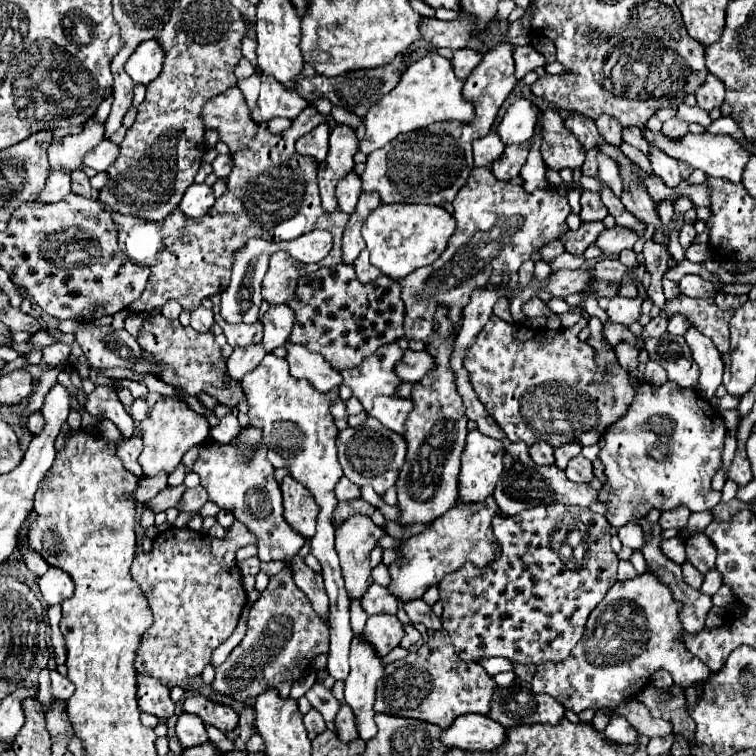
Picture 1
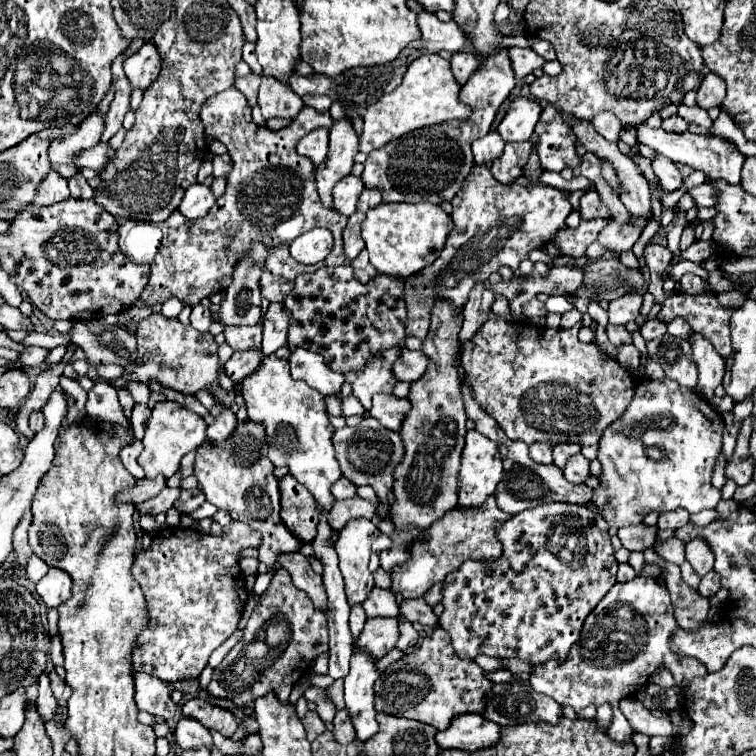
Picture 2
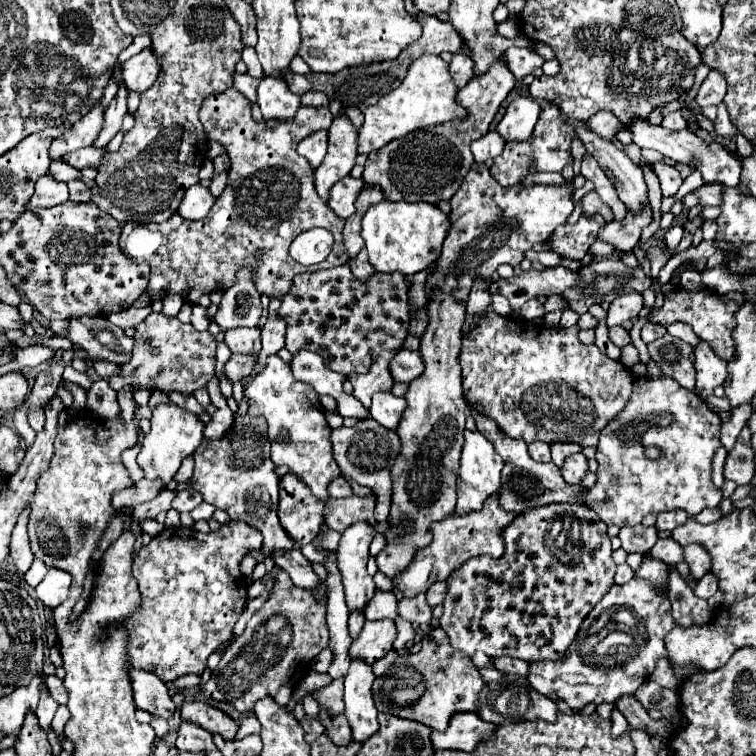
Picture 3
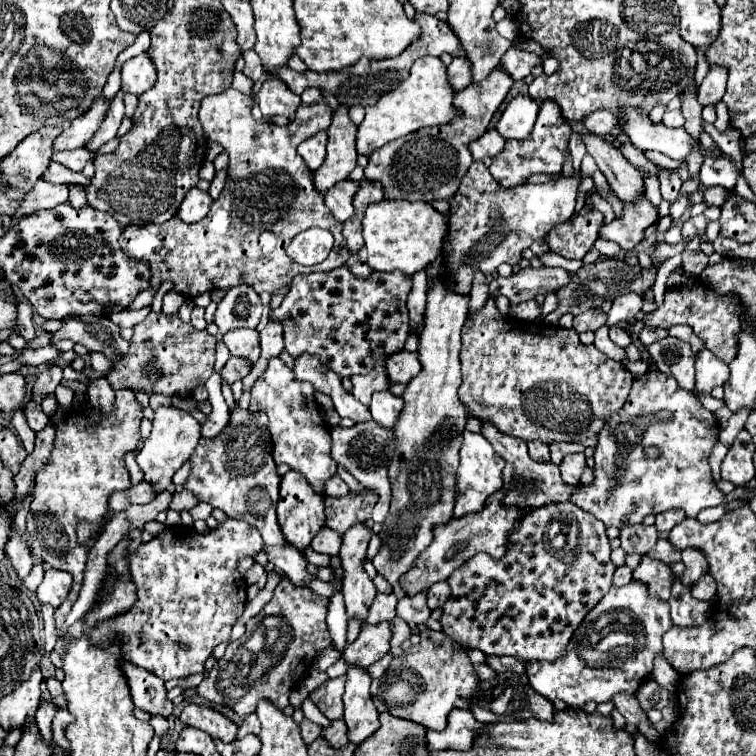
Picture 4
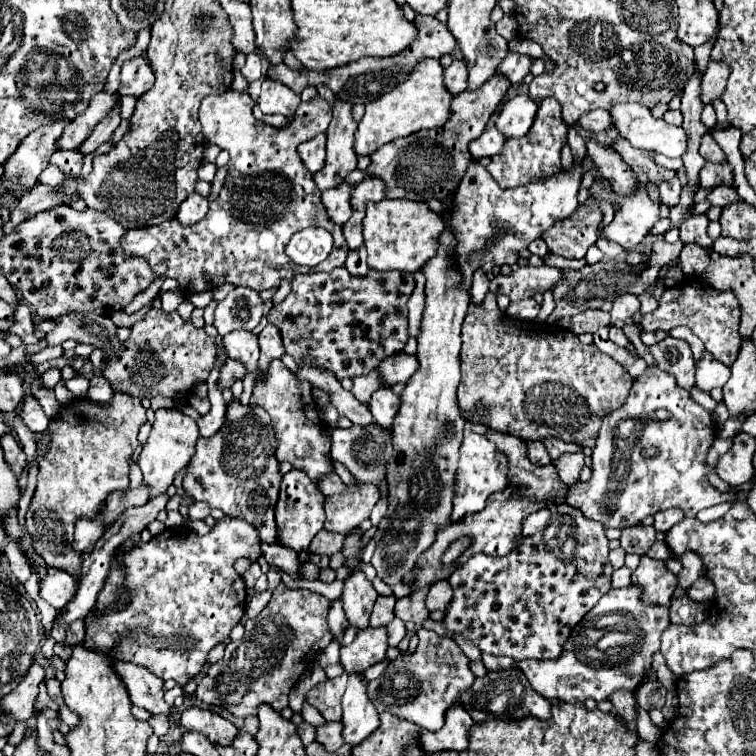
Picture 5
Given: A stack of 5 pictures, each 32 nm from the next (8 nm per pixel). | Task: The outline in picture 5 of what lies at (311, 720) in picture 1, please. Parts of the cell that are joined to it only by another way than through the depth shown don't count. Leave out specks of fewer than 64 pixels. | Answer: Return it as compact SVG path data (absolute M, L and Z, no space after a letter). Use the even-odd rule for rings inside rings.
M302 722L302 724L300 724L300 738L302 738L304 746L312 744L314 738L316 738L316 726L312 726L312 724L308 724L308 722Z

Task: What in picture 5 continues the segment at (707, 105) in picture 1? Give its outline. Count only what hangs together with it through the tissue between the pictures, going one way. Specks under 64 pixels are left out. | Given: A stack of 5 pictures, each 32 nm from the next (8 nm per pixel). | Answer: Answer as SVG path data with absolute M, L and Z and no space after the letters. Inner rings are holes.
M710 62L706 74L702 76L702 102L704 104L712 104L714 100L722 98L722 90L726 88L726 80L728 80L730 68L722 62Z

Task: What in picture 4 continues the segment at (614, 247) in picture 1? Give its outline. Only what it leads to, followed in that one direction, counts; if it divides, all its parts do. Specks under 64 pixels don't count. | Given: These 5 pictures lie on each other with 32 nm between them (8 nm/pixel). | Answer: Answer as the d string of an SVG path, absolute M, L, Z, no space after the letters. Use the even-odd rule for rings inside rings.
M640 198L636 204L624 204L624 216L602 226L600 238L616 242L622 250L630 252L642 240L644 230L654 224L658 210L646 200Z

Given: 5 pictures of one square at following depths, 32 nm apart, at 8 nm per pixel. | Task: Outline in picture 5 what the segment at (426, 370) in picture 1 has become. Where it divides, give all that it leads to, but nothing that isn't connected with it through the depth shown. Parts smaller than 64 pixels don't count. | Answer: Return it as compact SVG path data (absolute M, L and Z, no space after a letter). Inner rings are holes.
M406 352L392 354L390 358L386 358L378 366L378 372L380 372L382 380L388 386L394 386L398 382L408 382L416 370L418 370L418 358L416 358L416 354L406 354Z

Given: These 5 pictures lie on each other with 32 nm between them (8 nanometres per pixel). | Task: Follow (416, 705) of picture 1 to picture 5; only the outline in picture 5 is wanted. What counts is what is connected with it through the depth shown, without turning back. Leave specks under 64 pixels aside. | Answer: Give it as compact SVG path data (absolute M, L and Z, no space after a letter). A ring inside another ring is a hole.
M426 628L418 630L418 638L418 648L410 656L406 654L404 660L392 662L380 678L368 684L368 696L378 712L390 712L424 730L440 730L446 710L454 704L462 706L460 694L470 690L476 676L470 670L470 660L462 652L456 652L456 642L452 638L442 638Z

